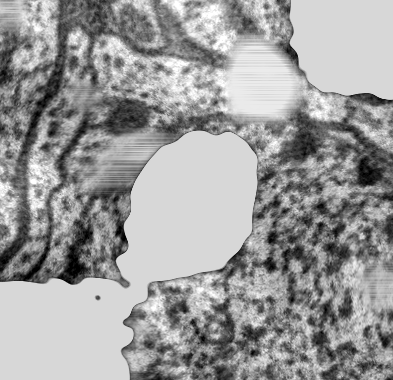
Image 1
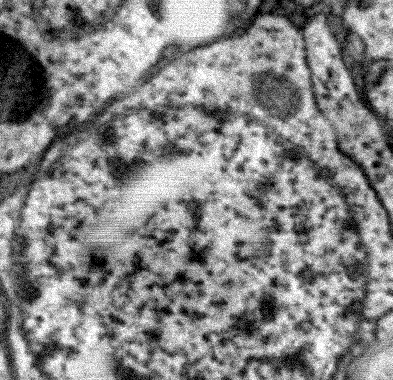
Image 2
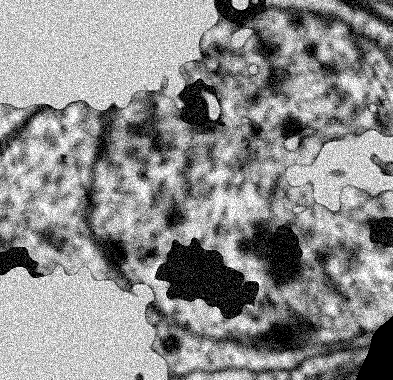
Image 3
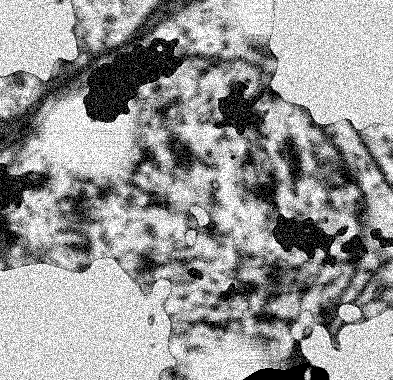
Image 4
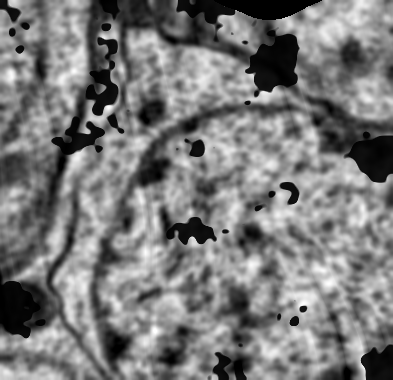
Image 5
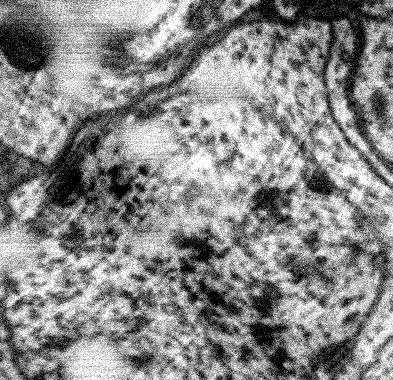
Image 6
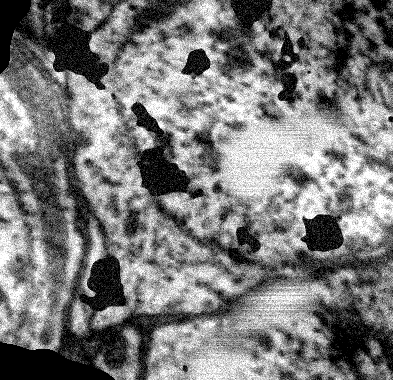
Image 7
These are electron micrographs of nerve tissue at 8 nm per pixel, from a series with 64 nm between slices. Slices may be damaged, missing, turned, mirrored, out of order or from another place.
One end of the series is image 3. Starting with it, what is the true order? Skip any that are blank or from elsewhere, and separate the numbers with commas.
3, 7, 6, 5, 1, 2, 4

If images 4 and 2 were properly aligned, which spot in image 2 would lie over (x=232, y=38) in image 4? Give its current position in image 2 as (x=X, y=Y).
(x=234, y=90)

